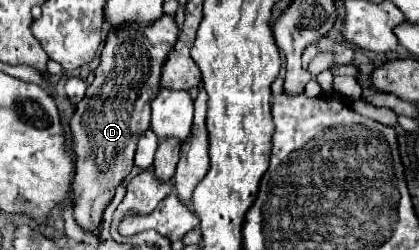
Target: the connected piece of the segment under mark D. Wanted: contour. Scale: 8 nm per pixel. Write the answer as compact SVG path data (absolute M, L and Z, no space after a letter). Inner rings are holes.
M162 16L150 28L122 26L108 34L106 46L96 68L94 82L86 88L84 100L76 104L70 120L70 132L76 154L74 174L74 218L76 222L98 234L102 212L114 198L116 186L130 174L134 152L142 132L150 128L150 104L160 90L160 70L178 38L174 18Z

